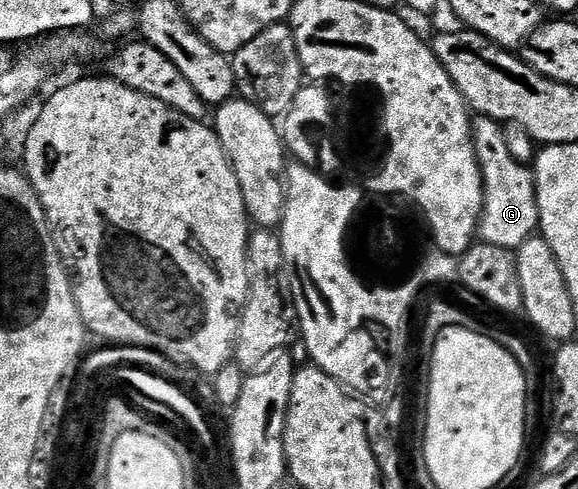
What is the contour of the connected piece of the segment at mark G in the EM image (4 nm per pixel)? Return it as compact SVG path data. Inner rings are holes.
M472 117L471 139L475 141L475 155L483 173L483 214L479 218L478 237L497 248L514 252L539 230L534 173L513 160L513 152L509 152L509 144L505 144L503 126L493 119Z

